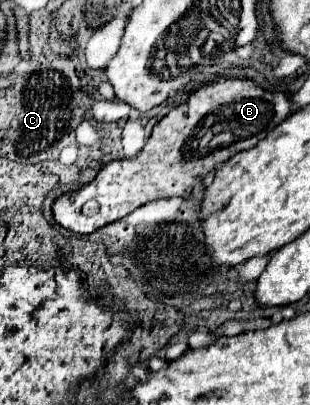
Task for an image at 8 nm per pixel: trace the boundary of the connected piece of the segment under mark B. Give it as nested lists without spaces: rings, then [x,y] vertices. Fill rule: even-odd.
[[[217,77],[217,79],[209,81],[207,85],[203,85],[199,91],[195,91],[187,103],[181,103],[173,111],[169,111],[153,127],[151,137],[147,139],[145,147],[141,149],[141,153],[135,159],[119,159],[115,163],[111,161],[109,165],[105,165],[99,171],[99,175],[89,185],[83,185],[71,197],[69,195],[59,197],[53,203],[55,221],[69,231],[87,235],[107,223],[127,217],[131,211],[135,211],[137,207],[141,207],[149,201],[163,199],[163,197],[167,199],[167,197],[175,197],[175,195],[189,197],[193,193],[195,185],[199,185],[209,171],[217,169],[217,165],[225,163],[235,153],[251,149],[251,133],[261,141],[267,137],[267,133],[271,129],[275,129],[275,125],[283,123],[289,115],[291,115],[291,95],[287,91],[265,91],[255,81],[245,79],[245,77]],[[217,135],[227,137],[229,143],[215,147]]]

